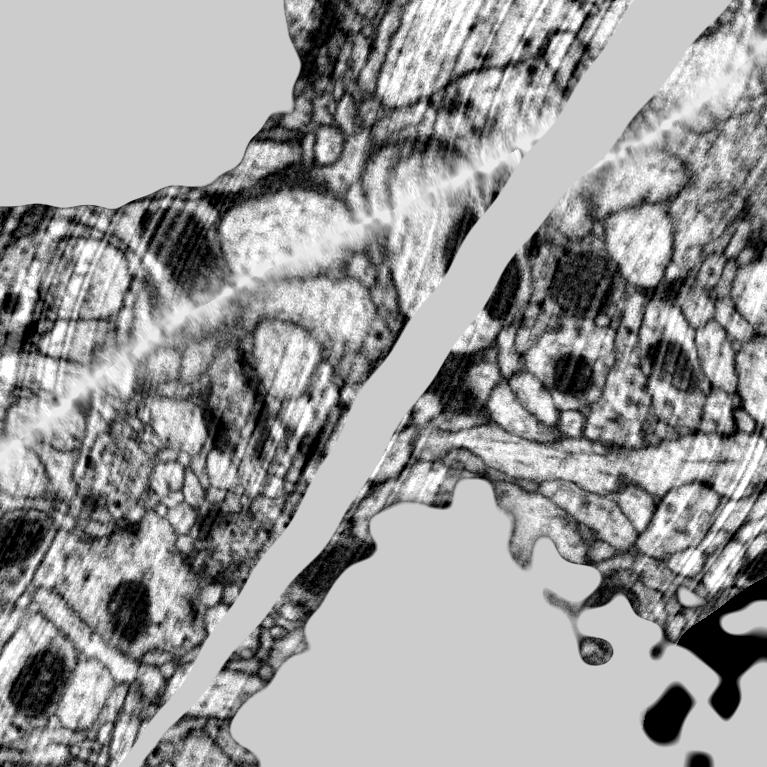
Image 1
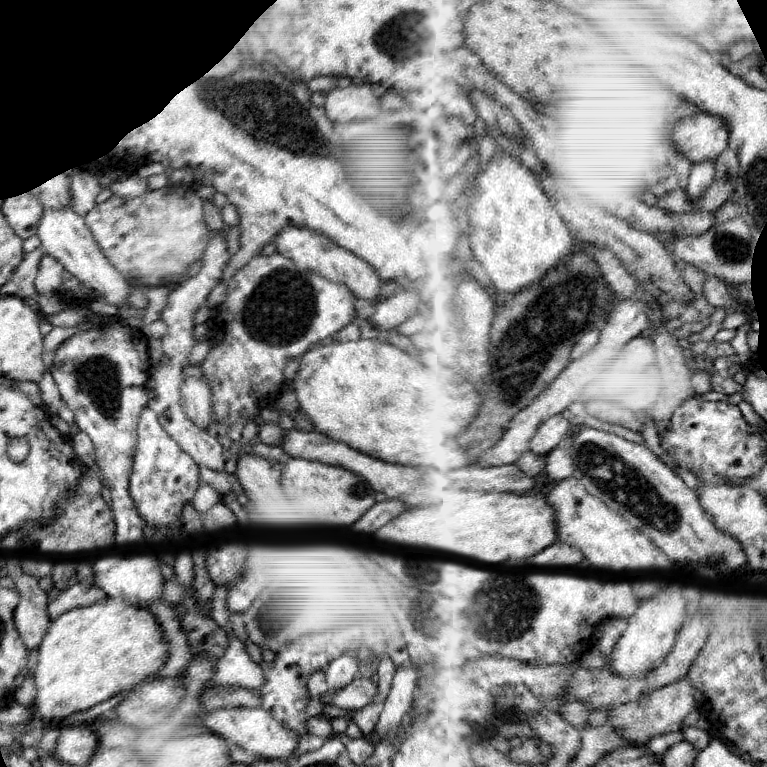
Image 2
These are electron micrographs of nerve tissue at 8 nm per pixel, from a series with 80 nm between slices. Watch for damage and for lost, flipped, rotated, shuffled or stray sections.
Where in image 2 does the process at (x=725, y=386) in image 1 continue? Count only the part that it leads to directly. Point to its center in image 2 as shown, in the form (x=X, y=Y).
(x=660, y=714)

